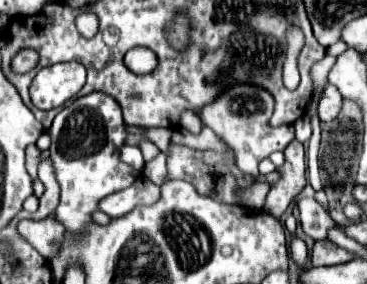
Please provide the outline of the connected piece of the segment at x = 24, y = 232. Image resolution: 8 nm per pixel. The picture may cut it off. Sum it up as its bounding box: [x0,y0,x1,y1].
[19,214,63,258]

